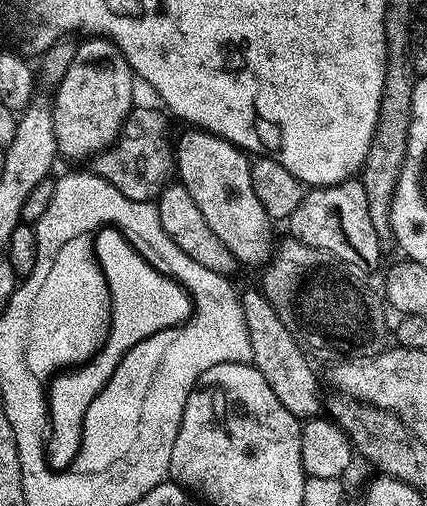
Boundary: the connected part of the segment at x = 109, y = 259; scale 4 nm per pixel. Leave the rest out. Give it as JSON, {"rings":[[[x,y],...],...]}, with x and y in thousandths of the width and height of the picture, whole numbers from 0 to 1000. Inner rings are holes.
{"rings":[[[241,460],[241,468],[232,468],[232,506],[241,512],[241,532],[267,571],[269,652],[260,658],[251,690],[241,690],[213,721],[131,755],[122,791],[129,816],[126,870],[119,872],[119,889],[110,893],[110,915],[131,931],[173,919],[199,879],[199,842],[208,832],[211,800],[230,789],[239,769],[244,775],[253,767],[265,733],[293,700],[321,678],[349,670],[349,662],[368,662],[368,654],[429,640],[452,617],[452,597],[429,595],[436,579],[419,579],[419,571],[400,563],[400,549],[382,555],[382,547],[354,540],[354,532],[344,532],[344,514],[316,508],[316,500],[288,484],[274,460]]]}

